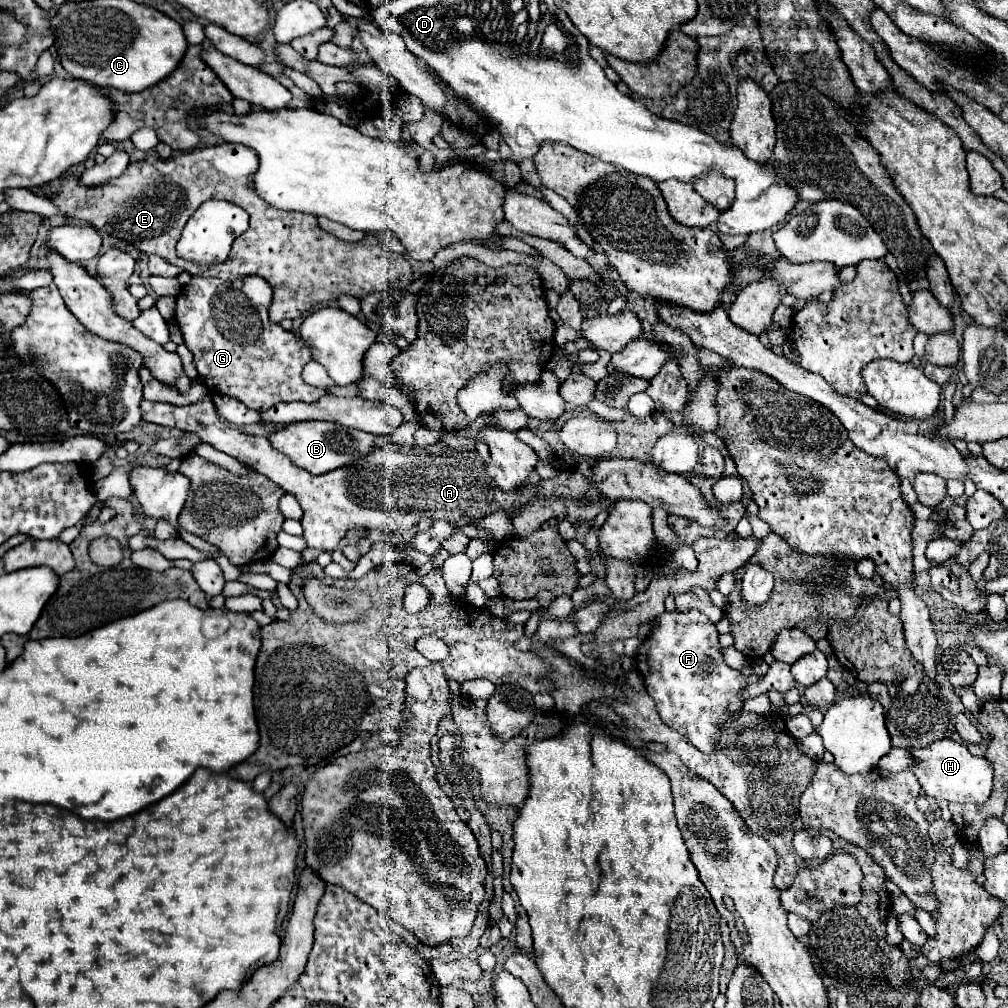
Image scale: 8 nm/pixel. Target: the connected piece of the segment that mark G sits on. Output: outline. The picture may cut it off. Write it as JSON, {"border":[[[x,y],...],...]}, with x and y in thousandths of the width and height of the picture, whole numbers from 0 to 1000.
{"border":[[[190,274],[188,282],[185,282],[175,296],[175,319],[179,323],[183,341],[192,351],[192,361],[200,379],[210,389],[236,395],[250,407],[266,407],[276,399],[292,399],[292,397],[312,399],[313,395],[323,391],[321,385],[306,383],[298,375],[302,361],[310,357],[310,349],[300,339],[300,335],[280,327],[278,321],[270,321],[266,317],[268,300],[270,300],[270,286],[258,274],[240,274],[228,280],[218,276]]]}

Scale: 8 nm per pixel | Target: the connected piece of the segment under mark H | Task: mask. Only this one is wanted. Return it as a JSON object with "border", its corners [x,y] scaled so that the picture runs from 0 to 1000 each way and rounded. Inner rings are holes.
{"border":[[[937,732],[927,736],[925,740],[913,742],[913,744],[903,744],[905,750],[909,752],[909,760],[905,760],[903,764],[911,770],[913,780],[917,784],[919,790],[927,790],[927,792],[935,792],[940,796],[950,796],[950,798],[976,798],[984,786],[984,758],[976,752],[976,750],[964,750],[962,744],[944,734],[944,732]]]}

